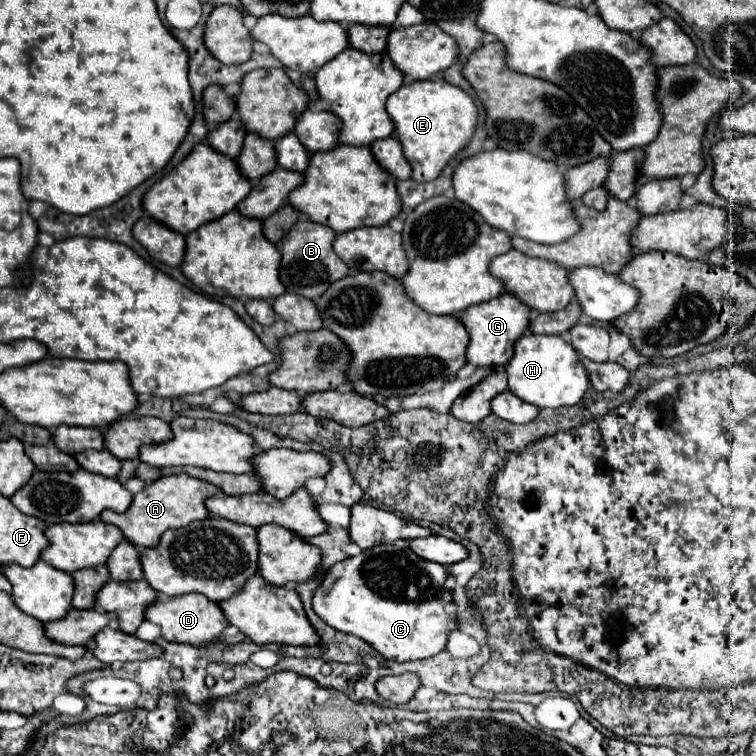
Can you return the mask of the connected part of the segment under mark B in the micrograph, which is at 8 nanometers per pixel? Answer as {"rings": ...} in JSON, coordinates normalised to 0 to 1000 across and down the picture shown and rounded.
{"rings":[[[394,290],[392,298],[381,306],[376,319],[370,319],[370,372],[378,380],[381,388],[394,388],[407,396],[421,396],[423,388],[429,388],[442,372],[452,369],[460,364],[460,353],[439,329],[442,319],[442,306],[437,300],[413,295],[407,290]]]}

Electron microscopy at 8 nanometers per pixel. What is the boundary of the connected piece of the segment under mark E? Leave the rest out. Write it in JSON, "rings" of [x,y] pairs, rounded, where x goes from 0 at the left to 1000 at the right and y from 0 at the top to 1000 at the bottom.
{"rings":[[[587,104],[545,107],[532,112],[513,128],[511,147],[521,160],[521,176],[532,189],[548,239],[574,239],[587,218],[616,194],[630,168],[627,134],[608,115],[595,112]]]}

